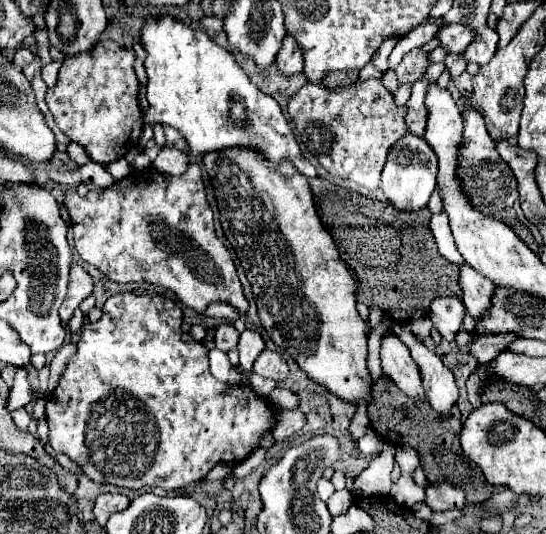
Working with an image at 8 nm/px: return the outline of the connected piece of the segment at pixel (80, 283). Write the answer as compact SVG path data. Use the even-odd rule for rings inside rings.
M72 264L72 270L70 270L70 284L68 284L68 294L60 306L60 318L62 322L66 324L70 320L70 316L74 314L74 310L78 308L78 304L92 294L92 278L90 274L78 266L78 264Z

